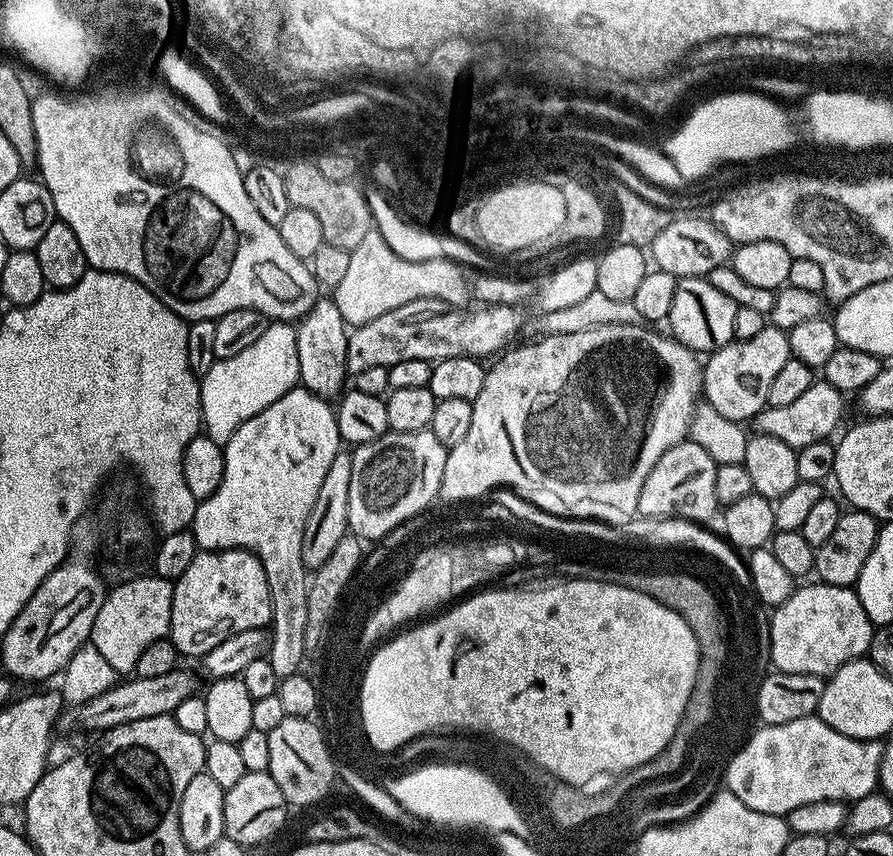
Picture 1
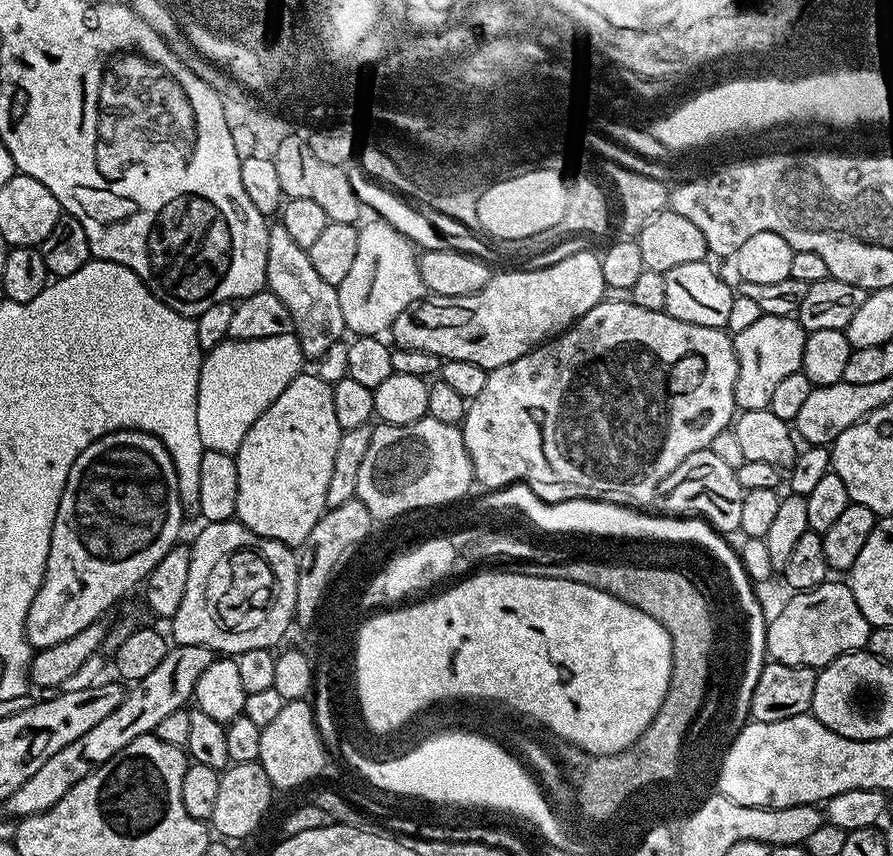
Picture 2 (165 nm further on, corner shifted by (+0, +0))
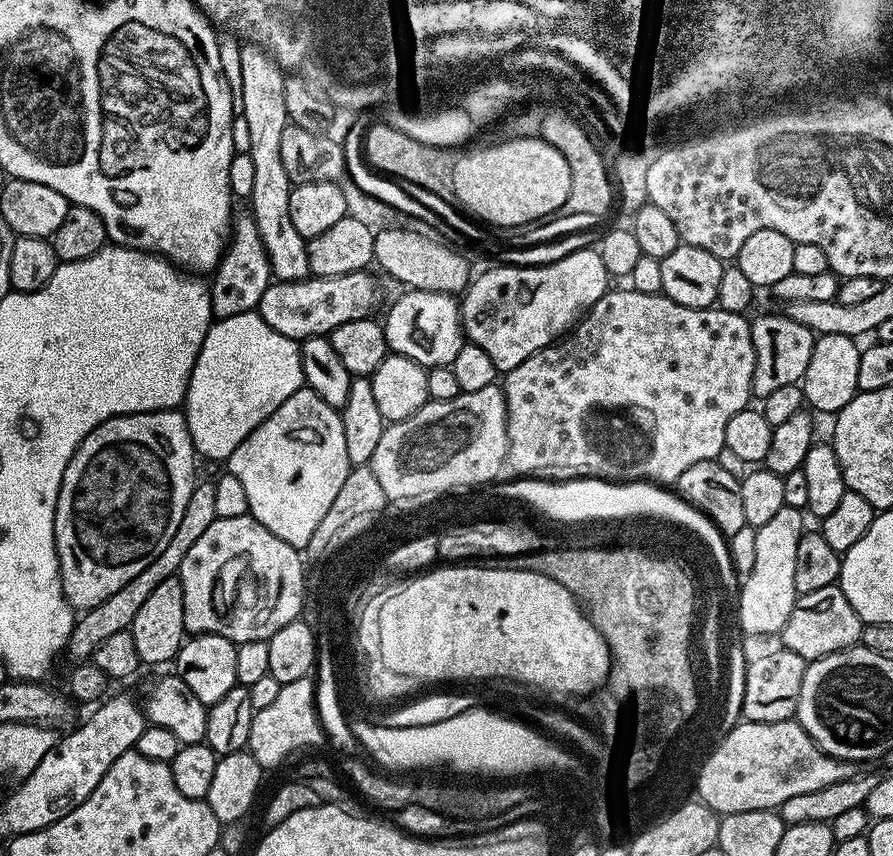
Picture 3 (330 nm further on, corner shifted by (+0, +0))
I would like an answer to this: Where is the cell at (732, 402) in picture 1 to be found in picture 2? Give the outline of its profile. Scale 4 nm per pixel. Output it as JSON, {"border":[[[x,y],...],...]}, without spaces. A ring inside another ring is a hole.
{"border":[[[766,315],[760,316],[758,322],[753,322],[746,330],[735,333],[738,378],[734,386],[734,398],[740,412],[767,408],[770,397],[782,383],[782,378],[801,371],[805,335],[804,328],[796,318]]]}

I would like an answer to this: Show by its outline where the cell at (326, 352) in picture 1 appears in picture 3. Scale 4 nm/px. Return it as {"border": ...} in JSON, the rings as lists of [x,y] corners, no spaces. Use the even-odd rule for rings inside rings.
{"border":[[[244,46],[240,49],[242,62],[242,90],[238,93],[238,102],[244,106],[242,115],[246,118],[247,129],[250,130],[250,150],[248,155],[254,162],[254,188],[250,197],[252,221],[258,226],[258,232],[264,243],[272,274],[276,280],[303,280],[309,275],[307,262],[308,241],[298,230],[294,230],[294,222],[290,222],[290,194],[294,187],[292,180],[282,166],[282,130],[290,123],[286,110],[286,94],[284,93],[285,73],[265,51],[255,46]]]}

